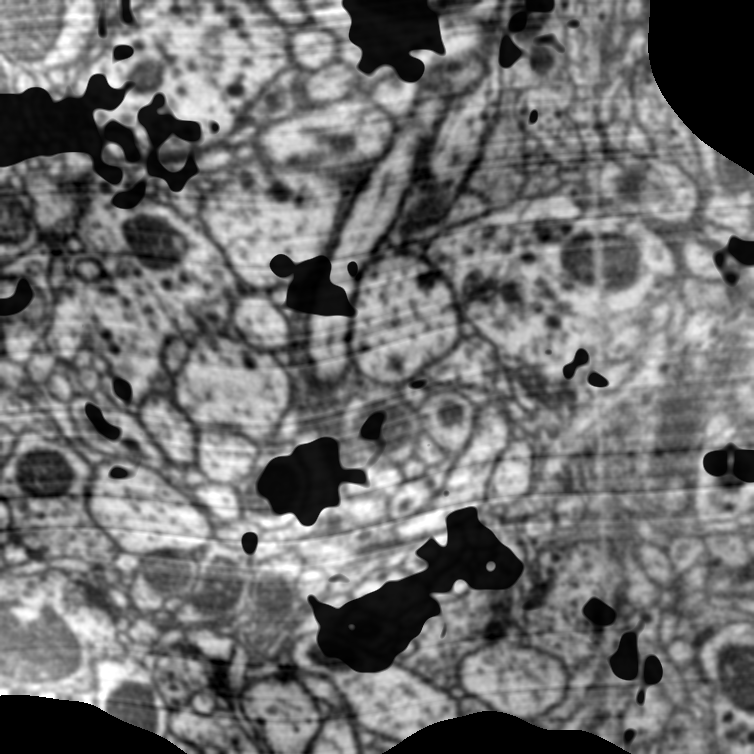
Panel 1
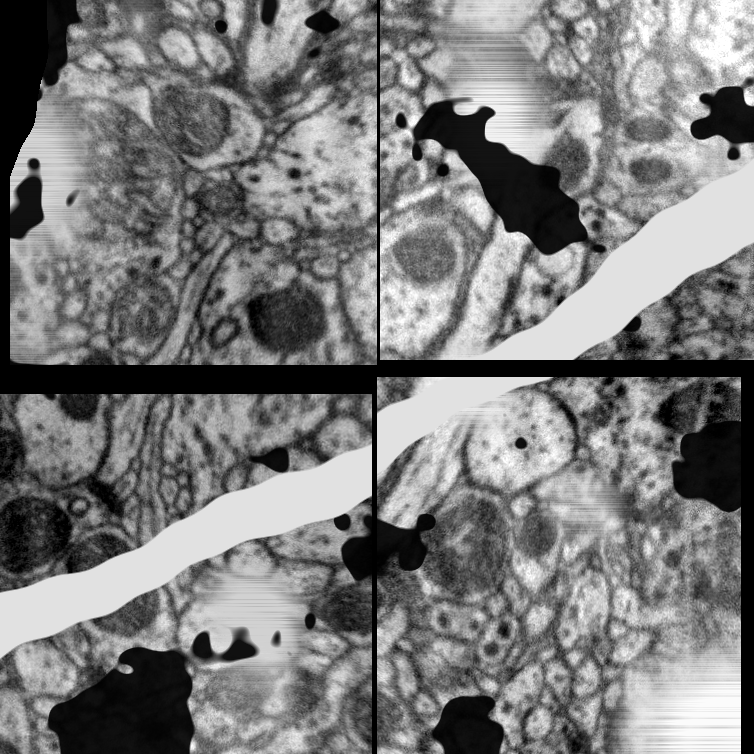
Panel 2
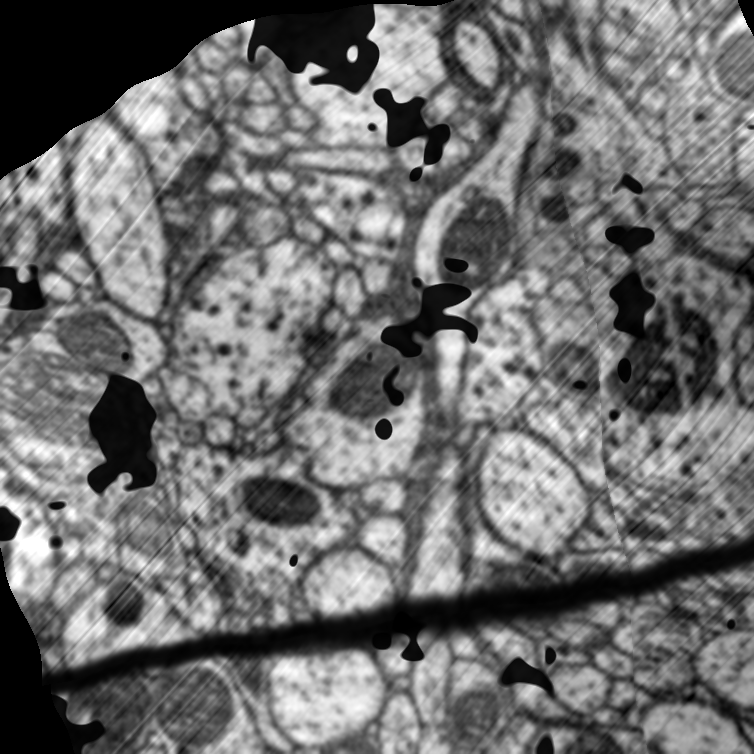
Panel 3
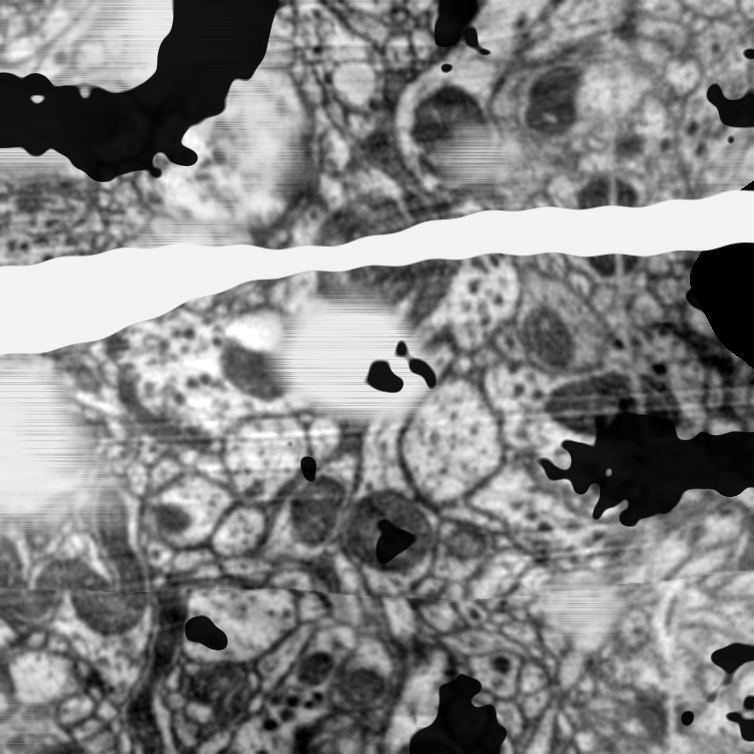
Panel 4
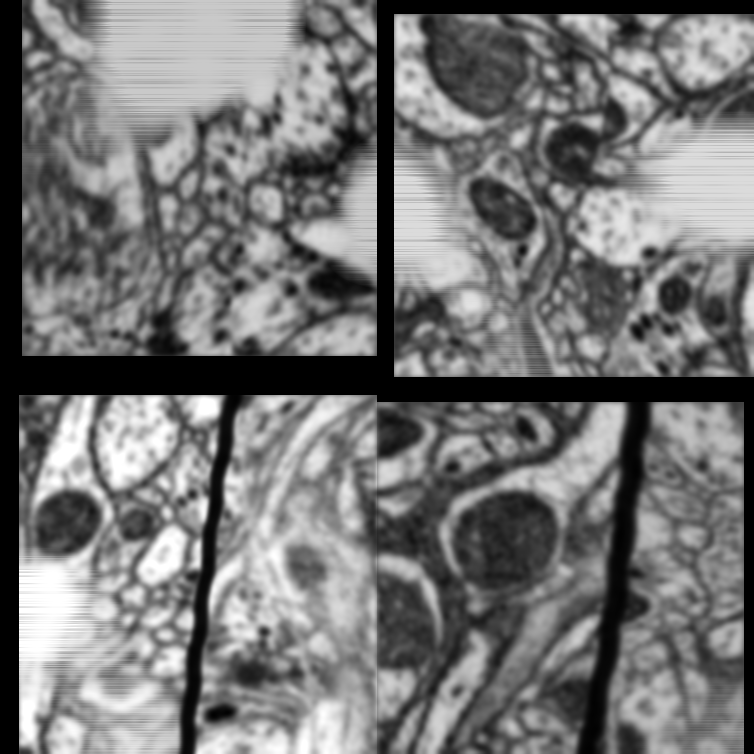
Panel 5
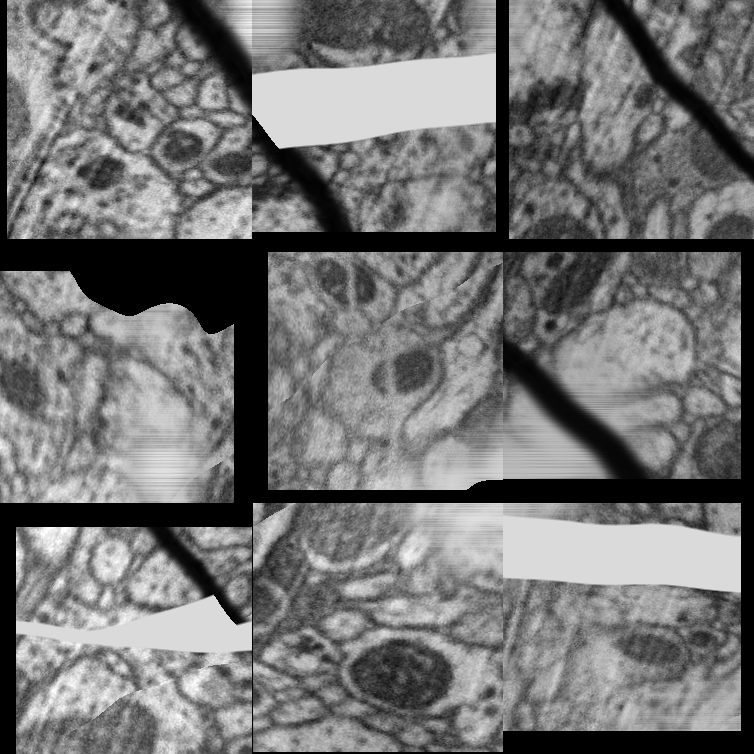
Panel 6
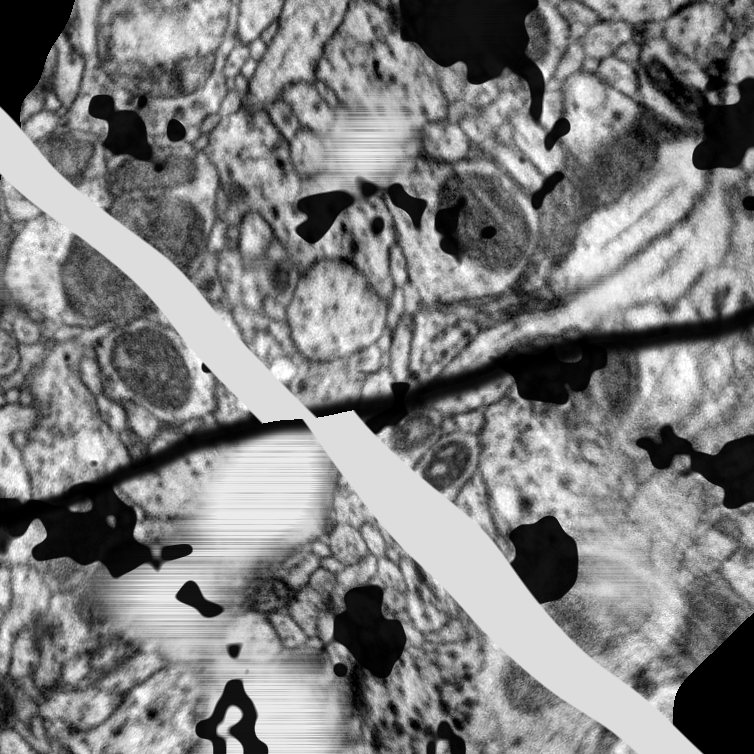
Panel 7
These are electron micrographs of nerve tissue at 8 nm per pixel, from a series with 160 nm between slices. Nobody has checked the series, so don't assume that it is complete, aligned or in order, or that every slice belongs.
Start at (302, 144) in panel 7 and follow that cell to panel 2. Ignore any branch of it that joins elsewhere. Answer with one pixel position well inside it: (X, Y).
(278, 232)

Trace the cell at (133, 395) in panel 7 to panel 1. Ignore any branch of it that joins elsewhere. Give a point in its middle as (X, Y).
(174, 433)

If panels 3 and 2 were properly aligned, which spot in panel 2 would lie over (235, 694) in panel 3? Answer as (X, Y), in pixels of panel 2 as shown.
(163, 610)

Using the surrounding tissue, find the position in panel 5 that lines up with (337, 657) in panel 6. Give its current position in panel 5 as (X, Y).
(434, 458)

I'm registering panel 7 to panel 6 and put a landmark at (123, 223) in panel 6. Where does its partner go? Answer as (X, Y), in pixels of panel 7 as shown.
(533, 417)

